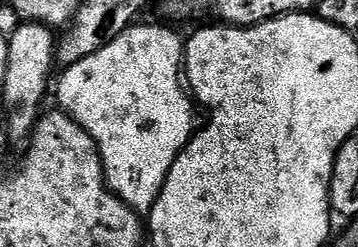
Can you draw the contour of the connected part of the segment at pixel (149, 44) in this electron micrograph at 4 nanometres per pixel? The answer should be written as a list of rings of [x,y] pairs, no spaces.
[[[134,24],[125,30],[119,36],[115,36],[115,40],[111,40],[103,48],[99,48],[99,52],[91,52],[91,56],[87,56],[83,60],[79,60],[75,64],[64,67],[60,72],[61,79],[56,79],[55,90],[57,86],[57,102],[62,111],[68,114],[70,118],[74,118],[83,129],[91,136],[91,140],[95,140],[95,144],[99,148],[99,156],[103,164],[103,172],[105,173],[105,182],[109,186],[109,190],[119,200],[123,200],[123,204],[127,204],[133,209],[138,216],[148,216],[153,211],[153,205],[159,200],[159,196],[163,192],[163,184],[167,180],[167,176],[171,172],[171,164],[175,164],[175,160],[181,154],[181,150],[186,146],[194,136],[198,129],[197,114],[193,111],[195,107],[194,99],[191,97],[190,91],[183,85],[183,38],[177,35],[175,31],[168,25],[165,26],[141,26],[142,24]]]

